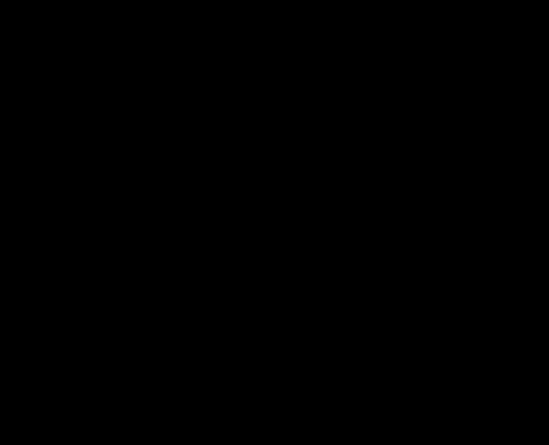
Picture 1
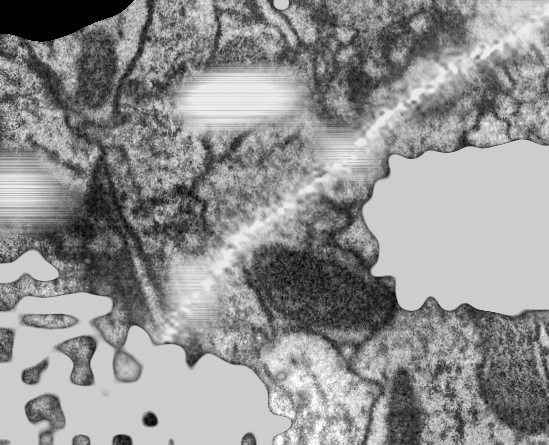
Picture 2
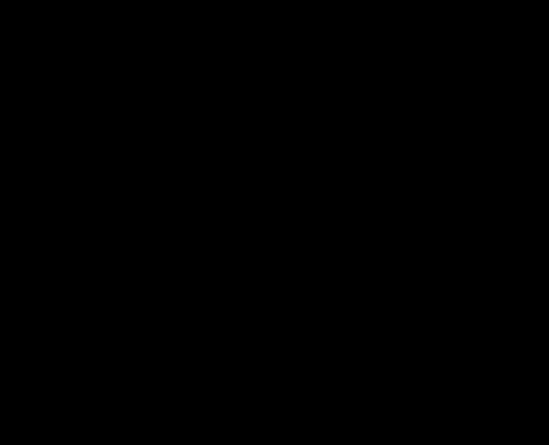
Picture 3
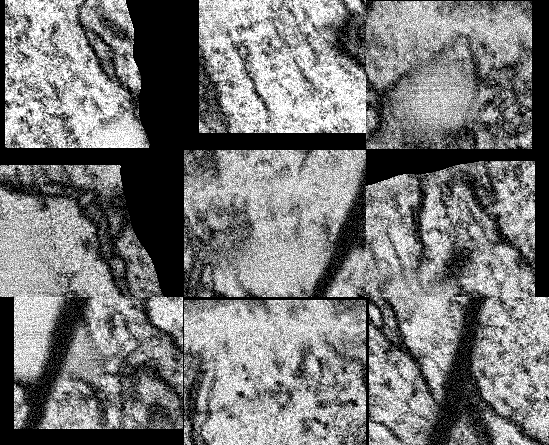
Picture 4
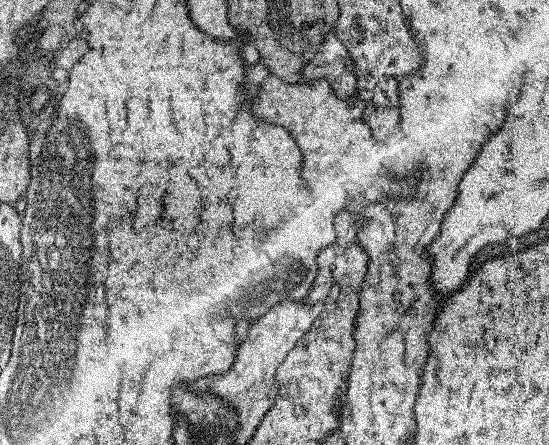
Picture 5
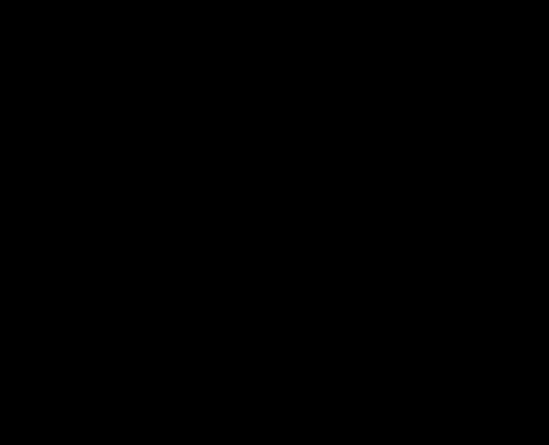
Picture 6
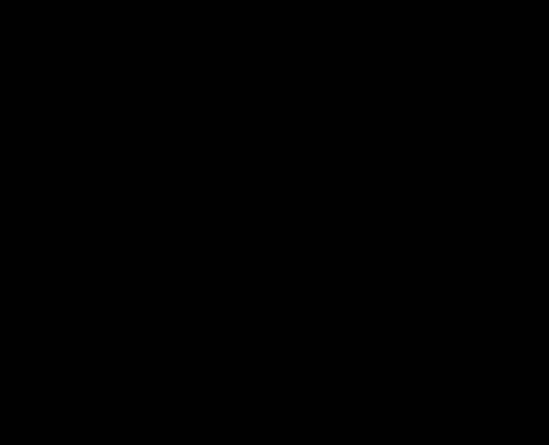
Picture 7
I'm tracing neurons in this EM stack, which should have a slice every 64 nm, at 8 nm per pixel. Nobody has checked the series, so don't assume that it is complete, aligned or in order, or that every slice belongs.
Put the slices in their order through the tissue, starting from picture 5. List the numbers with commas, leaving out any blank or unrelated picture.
5, 4, 2

